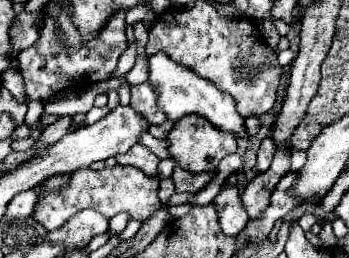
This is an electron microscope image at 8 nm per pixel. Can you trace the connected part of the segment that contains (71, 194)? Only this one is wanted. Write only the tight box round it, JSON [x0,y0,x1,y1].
[34,164,160,230]

